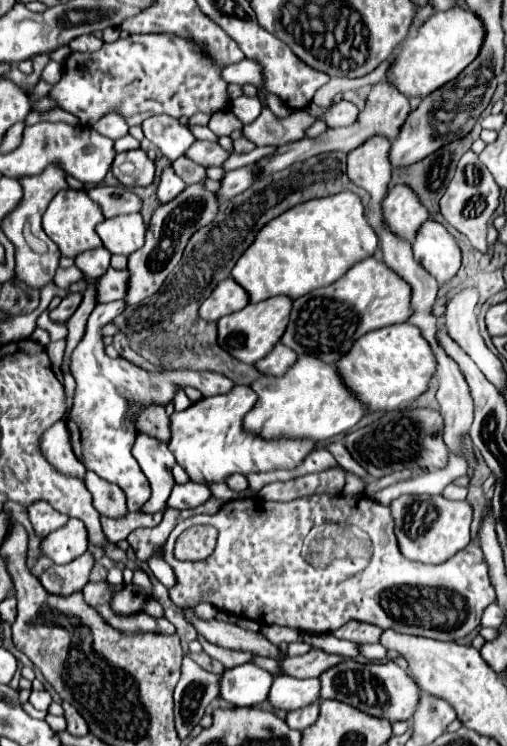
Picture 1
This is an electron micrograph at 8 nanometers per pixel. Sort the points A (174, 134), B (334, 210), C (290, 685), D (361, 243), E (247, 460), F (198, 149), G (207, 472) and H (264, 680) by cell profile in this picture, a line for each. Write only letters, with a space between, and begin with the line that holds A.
A
B D
C
E G
F
H

